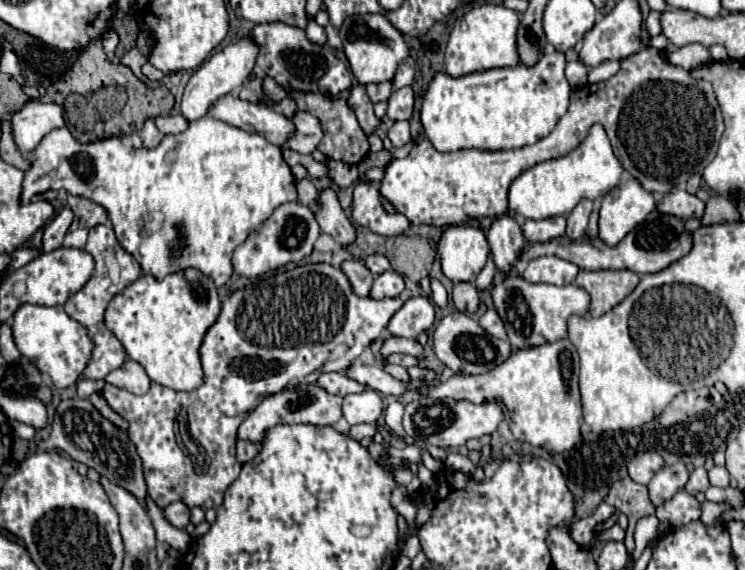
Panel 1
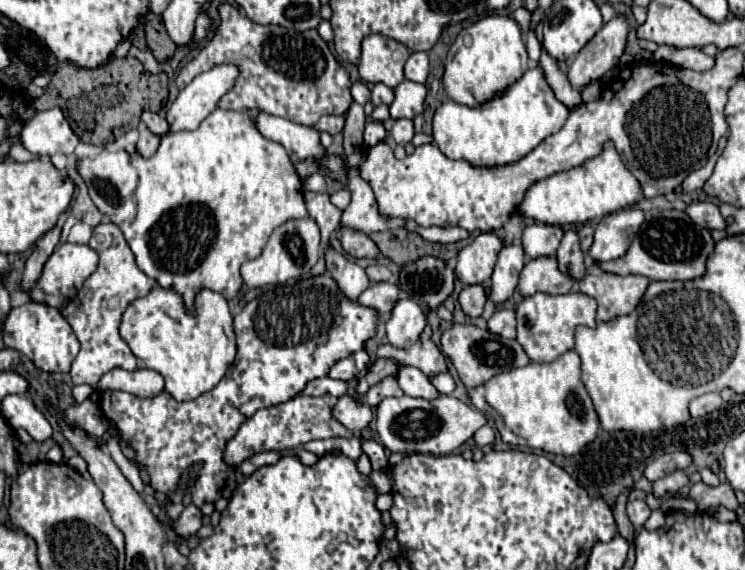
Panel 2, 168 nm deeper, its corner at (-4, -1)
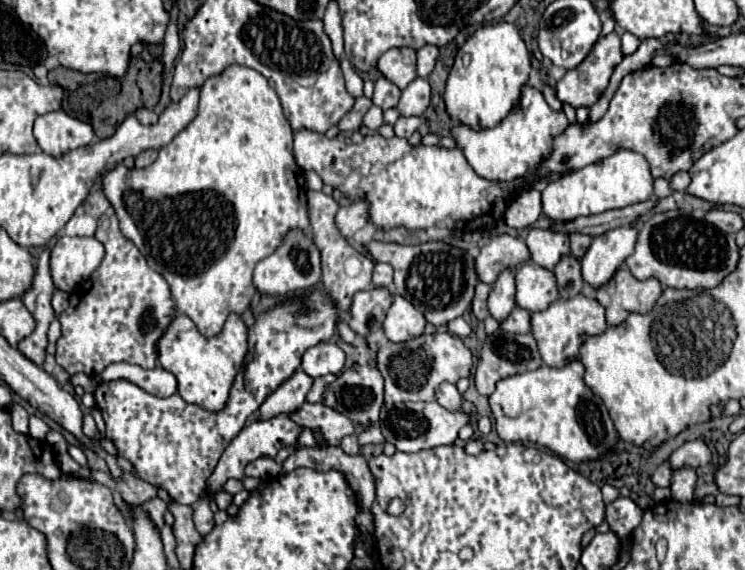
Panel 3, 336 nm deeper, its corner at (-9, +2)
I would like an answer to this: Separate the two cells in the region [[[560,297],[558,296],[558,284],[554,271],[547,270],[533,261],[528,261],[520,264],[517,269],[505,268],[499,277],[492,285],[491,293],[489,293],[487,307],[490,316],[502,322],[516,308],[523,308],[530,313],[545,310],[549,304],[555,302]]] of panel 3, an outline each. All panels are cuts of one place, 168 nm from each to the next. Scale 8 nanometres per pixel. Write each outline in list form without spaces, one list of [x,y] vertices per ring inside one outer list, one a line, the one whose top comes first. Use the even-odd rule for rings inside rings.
[[[533,261],[520,264],[516,271],[516,307],[530,313],[545,310],[558,296],[554,271],[547,270]]]
[[[505,268],[492,285],[487,307],[490,316],[502,322],[516,308],[516,271],[514,268]]]

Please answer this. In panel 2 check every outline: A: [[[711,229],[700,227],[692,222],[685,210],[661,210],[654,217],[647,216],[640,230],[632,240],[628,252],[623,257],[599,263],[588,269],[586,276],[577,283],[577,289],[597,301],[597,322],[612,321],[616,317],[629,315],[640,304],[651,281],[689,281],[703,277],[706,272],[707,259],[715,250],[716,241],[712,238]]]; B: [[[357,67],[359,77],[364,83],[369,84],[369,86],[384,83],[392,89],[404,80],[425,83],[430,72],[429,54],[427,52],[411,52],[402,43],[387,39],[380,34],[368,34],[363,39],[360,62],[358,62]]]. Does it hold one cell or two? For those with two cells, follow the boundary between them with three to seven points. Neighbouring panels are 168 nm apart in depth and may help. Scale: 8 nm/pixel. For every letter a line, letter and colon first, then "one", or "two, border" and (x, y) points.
A: two, border (596, 268), (599, 267), (602, 270), (621, 275), (642, 274), (651, 280)
B: two, border (411, 52), (403, 67), (405, 79)

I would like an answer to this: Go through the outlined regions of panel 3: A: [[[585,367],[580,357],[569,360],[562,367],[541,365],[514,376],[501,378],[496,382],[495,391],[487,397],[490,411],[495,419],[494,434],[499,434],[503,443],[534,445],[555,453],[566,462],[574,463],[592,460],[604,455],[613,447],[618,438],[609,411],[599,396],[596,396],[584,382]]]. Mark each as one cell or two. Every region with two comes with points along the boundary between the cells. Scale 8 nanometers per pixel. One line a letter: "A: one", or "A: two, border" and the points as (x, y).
A: one

